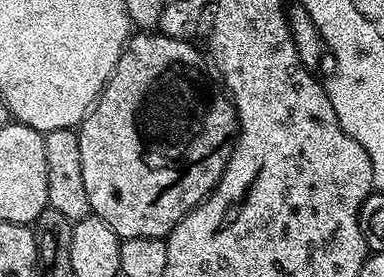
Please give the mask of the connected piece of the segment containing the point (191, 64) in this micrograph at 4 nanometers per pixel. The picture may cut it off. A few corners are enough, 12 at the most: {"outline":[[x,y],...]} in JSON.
{"outline":[[135,33],[77,130],[93,214],[170,235],[239,130],[194,42]]}

